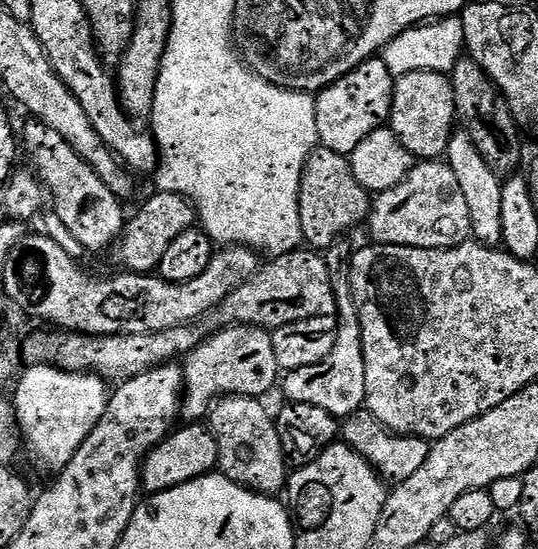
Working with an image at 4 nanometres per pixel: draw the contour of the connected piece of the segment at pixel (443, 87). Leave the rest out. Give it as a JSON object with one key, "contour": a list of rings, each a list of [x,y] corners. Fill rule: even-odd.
{"contour":[[[439,70],[407,72],[394,81],[393,103],[387,126],[414,159],[440,159],[457,125],[453,79],[448,73]]]}

